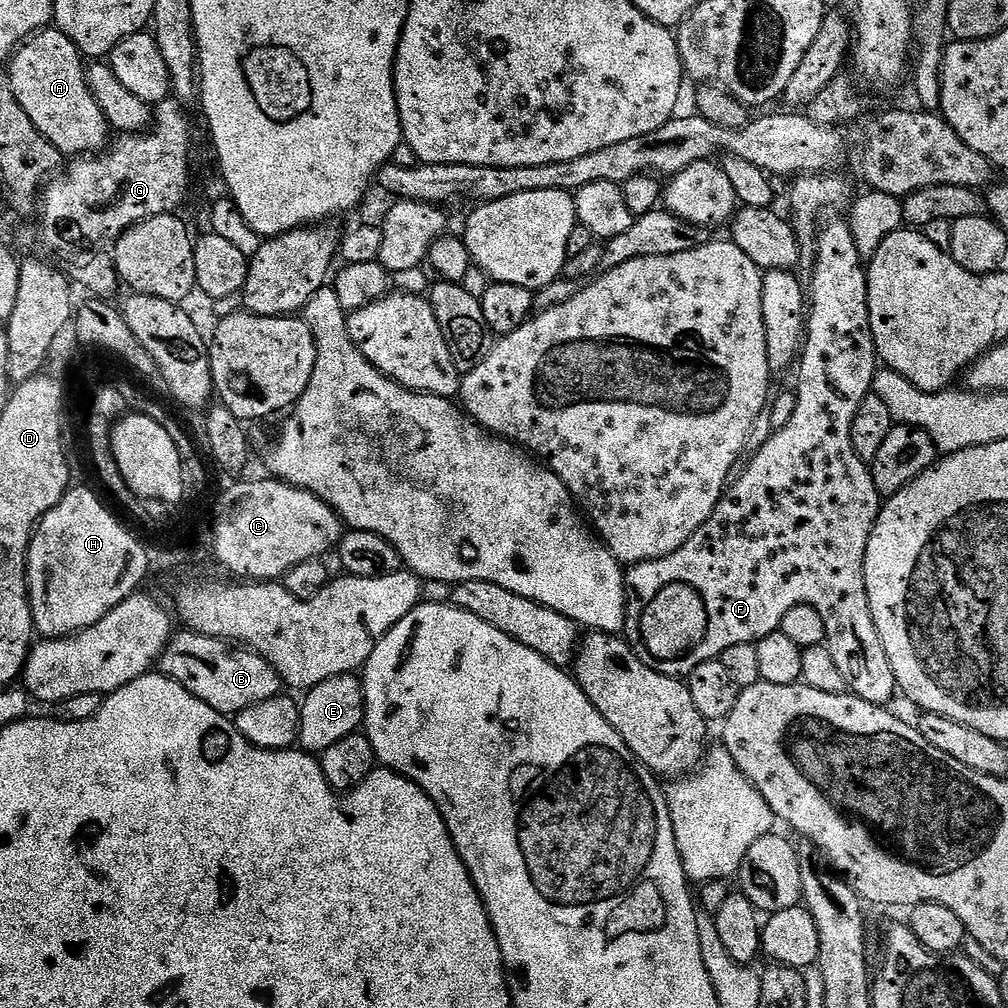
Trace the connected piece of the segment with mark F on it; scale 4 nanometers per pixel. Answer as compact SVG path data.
M847 219L826 220L819 225L818 235L814 240L816 265L812 268L812 281L807 281L806 284L808 309L804 342L798 357L800 377L797 378L796 385L794 385L796 394L794 418L790 418L790 422L786 422L786 426L777 428L771 433L773 436L757 450L756 457L748 464L748 469L740 477L737 475L731 481L730 487L718 502L712 517L684 545L666 558L634 564L627 569L626 584L630 589L634 607L631 609L626 625L626 639L632 645L636 655L640 657L641 662L650 666L655 672L661 672L663 676L687 678L695 668L702 666L702 662L710 662L719 658L723 652L730 650L730 646L755 644L757 640L766 638L771 632L779 632L782 618L786 618L786 614L799 604L805 604L818 610L818 614L822 614L822 622L830 628L858 628L858 618L872 617L866 594L866 582L864 581L864 555L872 527L875 526L876 520L880 517L882 497L874 486L871 467L865 461L860 460L854 450L852 427L861 402L872 392L872 382L878 371L878 357L870 330L868 274L865 257L858 254L852 225Z

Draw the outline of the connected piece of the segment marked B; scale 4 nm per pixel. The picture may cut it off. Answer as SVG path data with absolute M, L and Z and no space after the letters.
M191 630L183 634L185 636L177 635L169 643L158 661L158 668L163 675L177 680L190 690L190 694L206 702L206 706L232 718L258 702L281 695L282 681L278 670L274 670L266 658L243 646L233 647L229 641L219 640L216 636L201 636Z

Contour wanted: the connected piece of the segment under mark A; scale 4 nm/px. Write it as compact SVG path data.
M37 32L16 49L11 64L7 83L13 98L22 110L26 110L30 122L34 122L41 134L59 150L61 157L79 158L96 154L109 143L110 125L88 88L85 61L75 42L65 32Z

